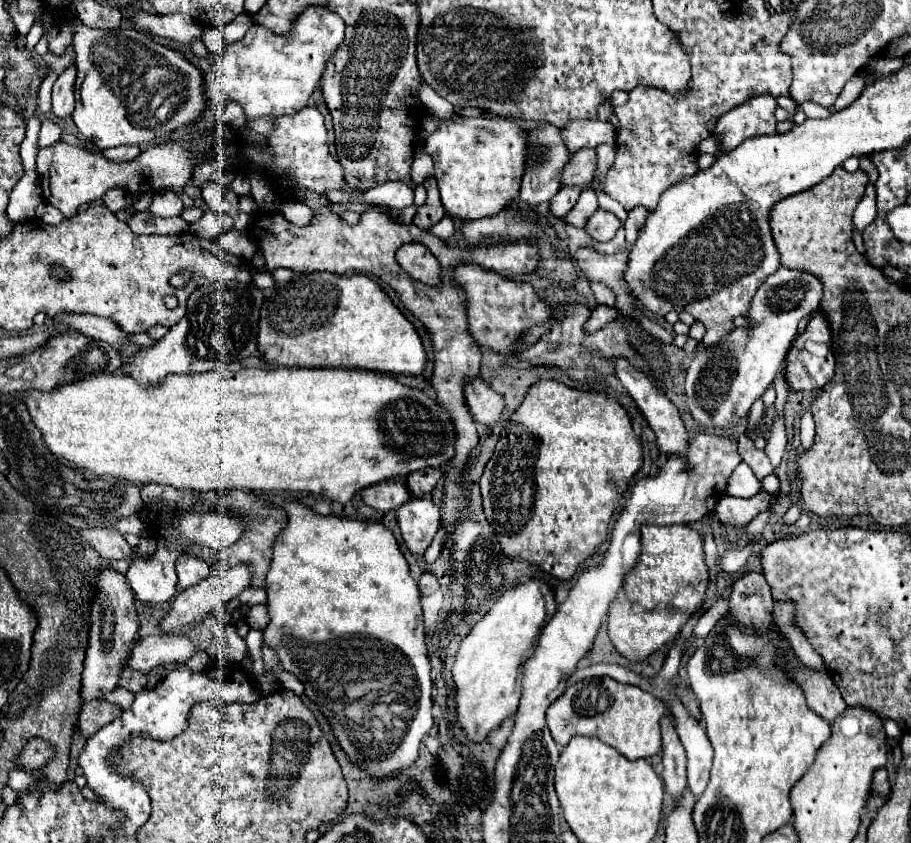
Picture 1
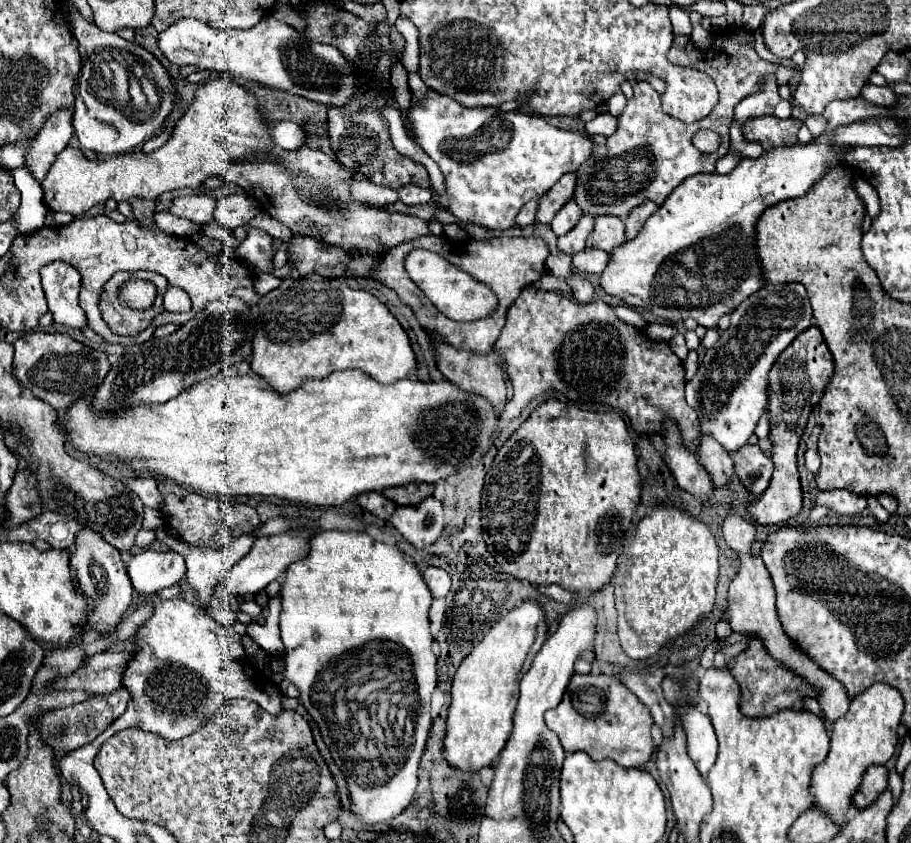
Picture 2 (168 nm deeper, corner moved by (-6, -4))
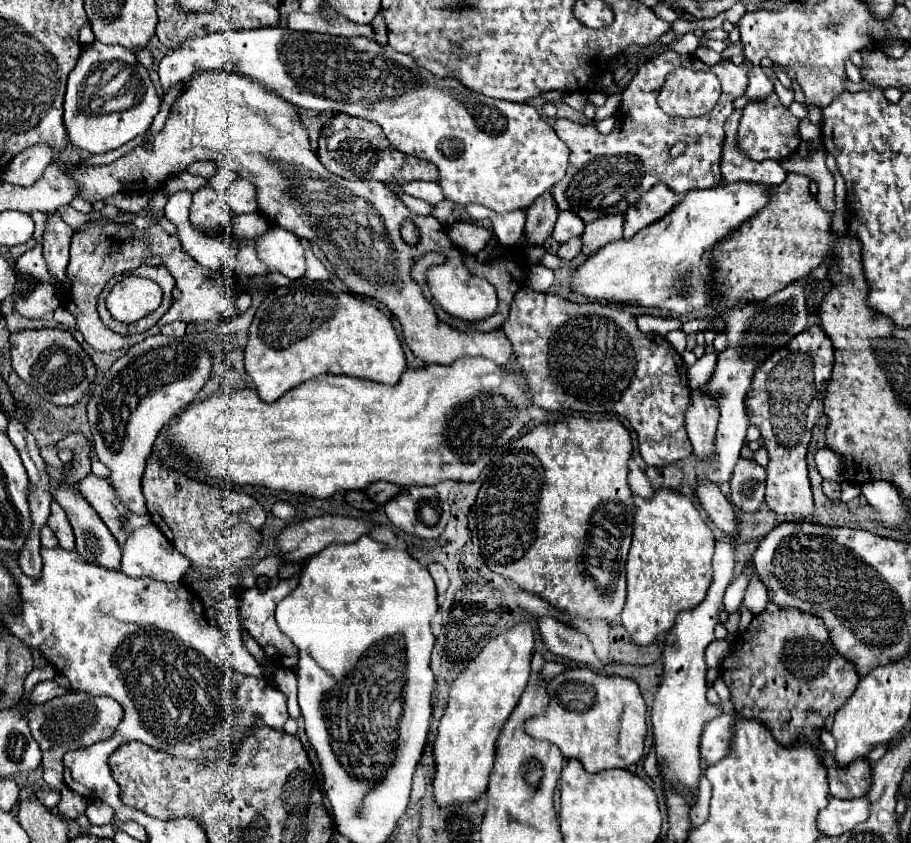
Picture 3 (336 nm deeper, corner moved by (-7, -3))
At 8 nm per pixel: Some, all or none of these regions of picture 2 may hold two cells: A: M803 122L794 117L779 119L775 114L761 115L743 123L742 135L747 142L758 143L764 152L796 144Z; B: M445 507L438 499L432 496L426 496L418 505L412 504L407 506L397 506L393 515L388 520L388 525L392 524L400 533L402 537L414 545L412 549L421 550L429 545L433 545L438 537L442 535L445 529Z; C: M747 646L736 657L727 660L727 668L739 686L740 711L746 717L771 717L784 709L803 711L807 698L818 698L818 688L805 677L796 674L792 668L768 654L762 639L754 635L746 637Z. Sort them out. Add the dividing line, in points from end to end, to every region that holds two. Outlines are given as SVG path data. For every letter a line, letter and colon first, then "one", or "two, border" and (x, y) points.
A: one
B: one
C: one

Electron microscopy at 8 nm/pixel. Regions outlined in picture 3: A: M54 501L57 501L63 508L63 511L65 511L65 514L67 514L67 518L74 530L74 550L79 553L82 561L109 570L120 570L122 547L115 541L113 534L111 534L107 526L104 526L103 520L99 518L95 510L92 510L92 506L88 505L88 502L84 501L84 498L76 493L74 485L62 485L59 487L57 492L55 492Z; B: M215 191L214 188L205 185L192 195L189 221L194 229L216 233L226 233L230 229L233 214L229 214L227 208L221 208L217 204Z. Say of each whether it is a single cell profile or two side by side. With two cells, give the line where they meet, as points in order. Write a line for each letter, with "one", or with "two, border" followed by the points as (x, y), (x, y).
A: one
B: one

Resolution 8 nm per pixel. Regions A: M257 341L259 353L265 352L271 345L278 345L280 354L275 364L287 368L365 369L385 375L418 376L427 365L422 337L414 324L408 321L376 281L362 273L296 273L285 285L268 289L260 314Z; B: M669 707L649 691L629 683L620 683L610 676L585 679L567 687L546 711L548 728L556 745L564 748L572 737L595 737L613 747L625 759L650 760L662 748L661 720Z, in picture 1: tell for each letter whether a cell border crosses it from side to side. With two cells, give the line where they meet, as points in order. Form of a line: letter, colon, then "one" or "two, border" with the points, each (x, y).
A: one
B: one

